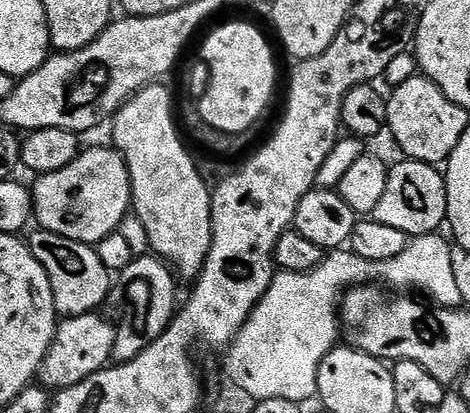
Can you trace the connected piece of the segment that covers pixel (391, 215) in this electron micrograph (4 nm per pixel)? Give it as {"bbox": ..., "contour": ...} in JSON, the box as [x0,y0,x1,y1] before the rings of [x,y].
{"bbox":[371,160,448,236],"contour":[[[400,160],[397,166],[389,169],[382,200],[378,200],[378,208],[374,208],[371,217],[378,224],[386,224],[386,228],[398,228],[398,232],[409,236],[437,233],[448,217],[443,173],[430,162]]]}

